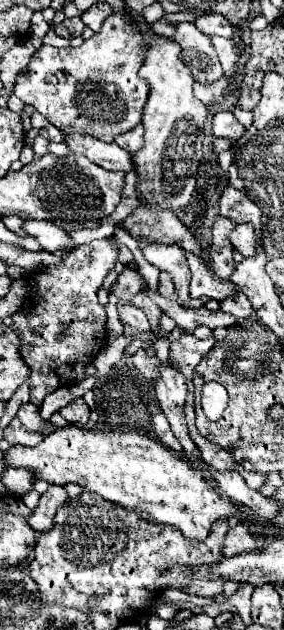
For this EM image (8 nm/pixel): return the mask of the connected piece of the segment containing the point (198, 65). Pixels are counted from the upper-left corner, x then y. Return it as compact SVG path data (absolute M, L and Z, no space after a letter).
M181 22L177 24L177 34L173 40L179 42L181 62L191 70L197 82L211 86L219 78L223 78L221 64L217 60L217 52L211 44L211 36L203 34L195 24Z

